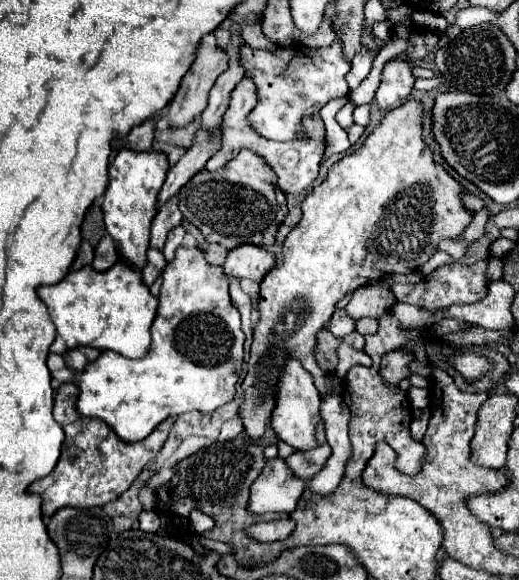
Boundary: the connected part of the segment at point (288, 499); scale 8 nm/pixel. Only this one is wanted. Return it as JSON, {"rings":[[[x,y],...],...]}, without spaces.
{"rings":[[[271,458],[259,478],[251,484],[249,510],[255,514],[293,512],[303,492],[305,482],[291,476],[285,460]]]}

